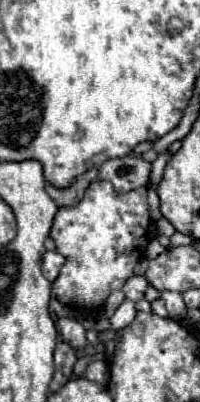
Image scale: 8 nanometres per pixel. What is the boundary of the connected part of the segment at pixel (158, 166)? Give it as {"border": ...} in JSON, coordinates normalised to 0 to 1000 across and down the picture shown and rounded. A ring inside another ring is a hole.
{"border":[[[820,378],[810,388],[790,388],[790,393],[760,403],[760,448],[750,448],[750,468],[760,468],[760,473],[780,473],[790,453],[810,448],[810,433],[820,433],[820,413],[830,413],[840,393],[850,393],[850,383],[840,383],[840,378]]]}

